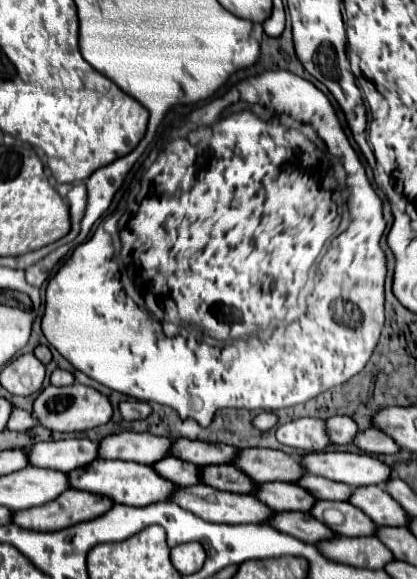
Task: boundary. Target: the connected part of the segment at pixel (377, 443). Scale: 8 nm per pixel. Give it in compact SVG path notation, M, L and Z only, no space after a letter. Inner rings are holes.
M374 429L358 431L356 437L352 439L352 443L358 449L362 449L364 453L370 453L370 455L396 453L396 451L400 451L400 449L396 449L396 443L392 443L392 439L388 439L382 431L374 431Z

